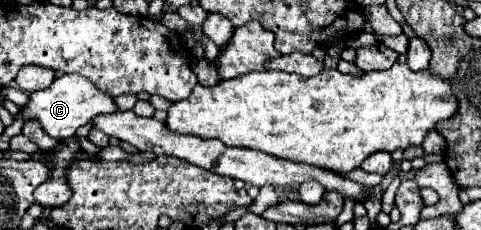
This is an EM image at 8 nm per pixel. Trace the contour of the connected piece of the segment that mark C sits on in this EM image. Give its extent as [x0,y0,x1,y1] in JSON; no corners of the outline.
[22,74,118,140]

